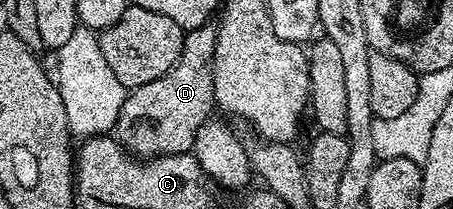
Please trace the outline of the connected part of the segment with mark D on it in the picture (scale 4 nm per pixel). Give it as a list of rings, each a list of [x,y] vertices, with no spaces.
[[[214,24],[197,26],[195,30],[185,31],[186,39],[180,60],[164,76],[148,80],[148,84],[133,87],[127,93],[120,108],[118,122],[113,133],[118,142],[131,155],[142,160],[159,158],[161,154],[189,154],[195,149],[198,133],[204,123],[211,121],[210,114],[216,110],[213,88],[213,50],[216,48],[218,27]]]

